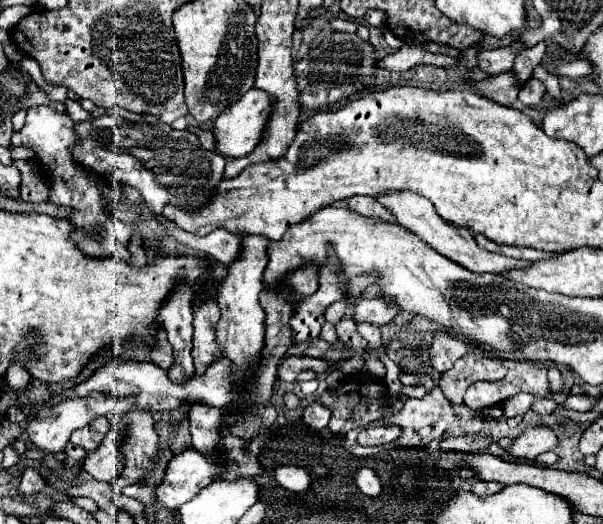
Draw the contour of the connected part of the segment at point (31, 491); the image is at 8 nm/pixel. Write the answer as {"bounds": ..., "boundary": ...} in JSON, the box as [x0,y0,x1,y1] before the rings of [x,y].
{"bounds":[20,469,44,495],"boundary":[[[24,469],[22,479],[20,479],[20,491],[24,495],[36,495],[38,491],[44,489],[44,479],[40,477],[40,473],[36,469]]]}

